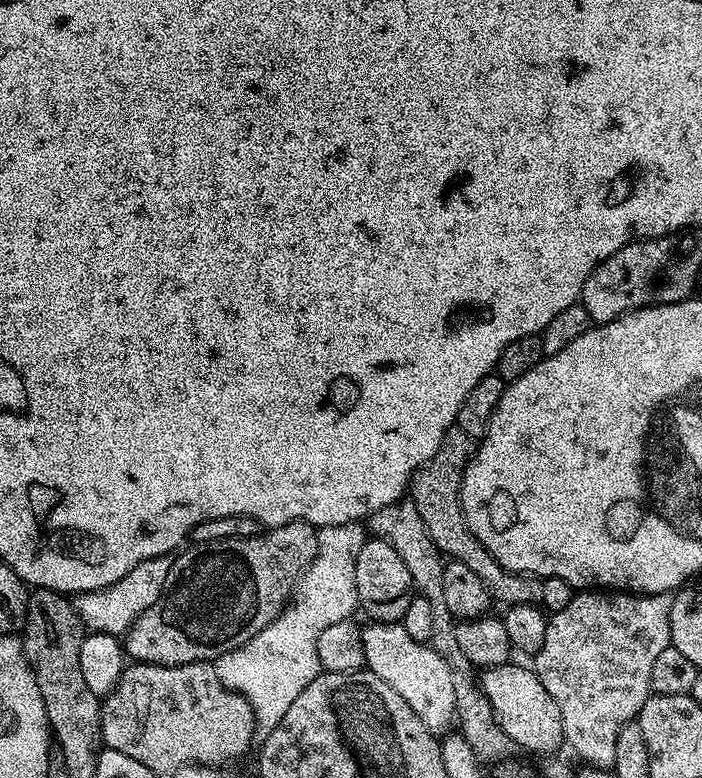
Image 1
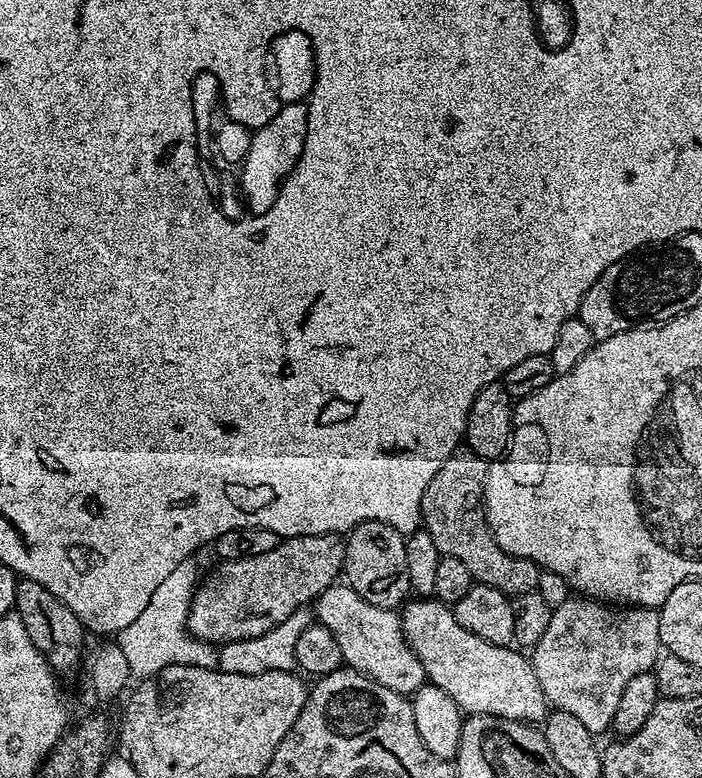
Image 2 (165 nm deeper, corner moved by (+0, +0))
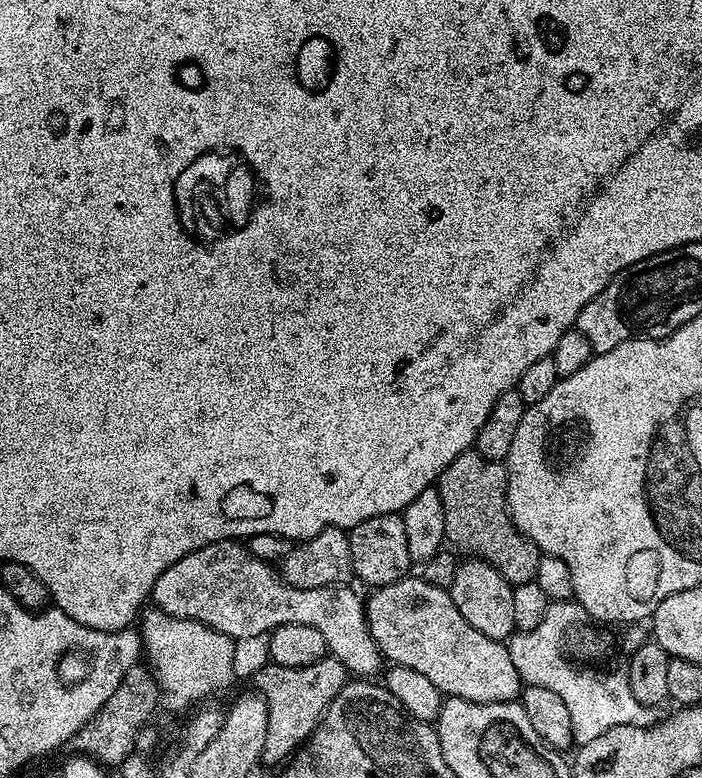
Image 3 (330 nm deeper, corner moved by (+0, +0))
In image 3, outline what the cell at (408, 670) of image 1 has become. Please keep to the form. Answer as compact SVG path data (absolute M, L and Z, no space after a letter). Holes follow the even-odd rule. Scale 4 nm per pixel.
M223 540L214 542L210 546L202 546L202 550L194 550L178 562L174 562L174 566L170 566L170 570L163 572L158 582L154 582L150 600L159 611L174 618L197 620L200 624L231 636L235 641L271 633L278 625L290 622L299 622L301 626L314 626L314 630L319 630L322 638L326 638L329 653L335 660L342 662L342 666L347 668L353 677L372 678L375 677L374 674L379 670L380 664L382 665L380 648L368 629L365 601L362 596L360 600L359 594L351 592L350 589L351 587L348 586L314 590L295 588L282 582L277 569L269 561L254 558L254 554L250 554L243 543Z

